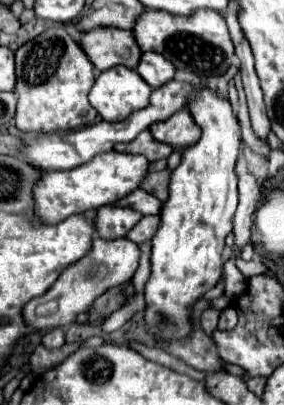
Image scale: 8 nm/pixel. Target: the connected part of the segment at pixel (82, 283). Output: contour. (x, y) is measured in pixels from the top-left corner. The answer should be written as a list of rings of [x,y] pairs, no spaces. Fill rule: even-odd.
[[[95,239],[93,241],[93,249],[91,253],[69,265],[61,275],[59,279],[55,281],[55,287],[51,287],[45,295],[37,297],[37,299],[31,299],[27,305],[25,305],[25,319],[27,323],[35,329],[35,331],[43,331],[43,329],[49,329],[49,327],[63,327],[63,325],[69,325],[77,313],[85,313],[89,309],[89,305],[99,297],[103,295],[107,289],[111,287],[117,287],[125,281],[131,281],[131,277],[135,275],[137,271],[137,265],[139,265],[139,257],[141,257],[141,249],[137,243],[129,241],[129,239],[115,239],[115,241],[105,241],[105,239]],[[55,299],[57,301],[57,311],[45,315],[45,317],[37,317],[37,305],[39,303],[45,303],[45,301],[51,301]]]

